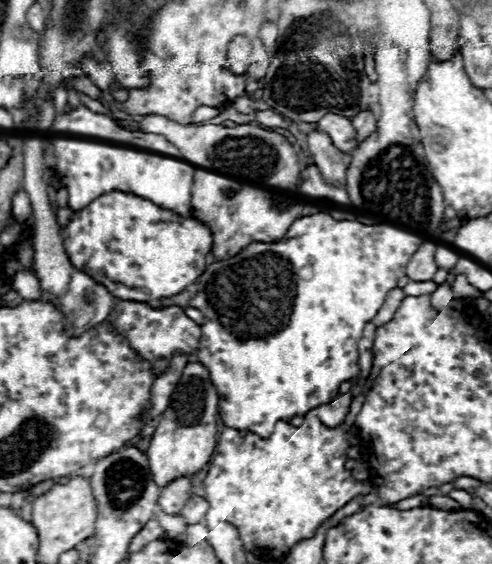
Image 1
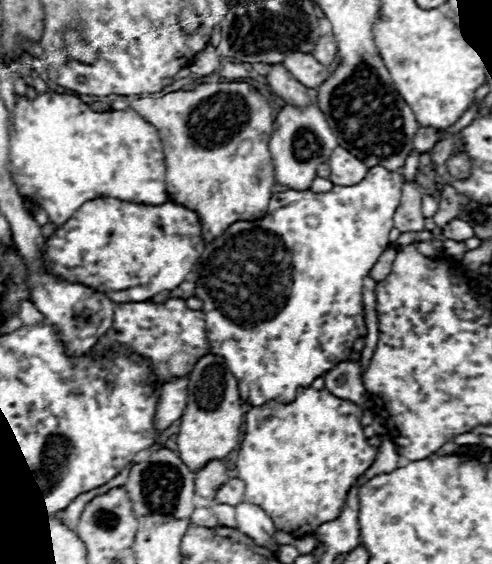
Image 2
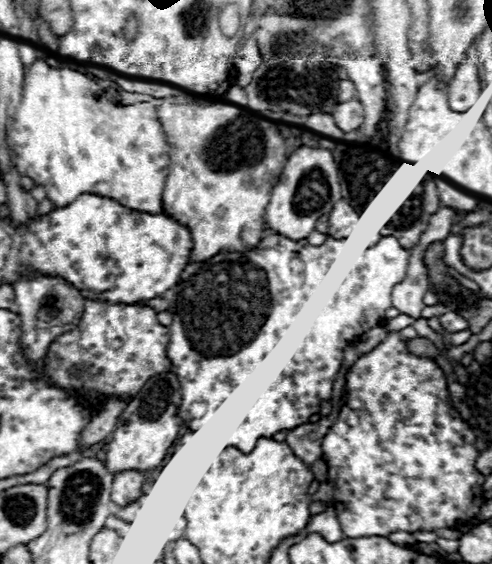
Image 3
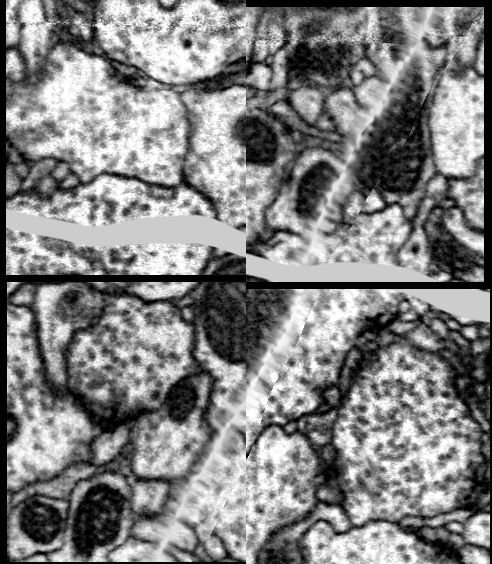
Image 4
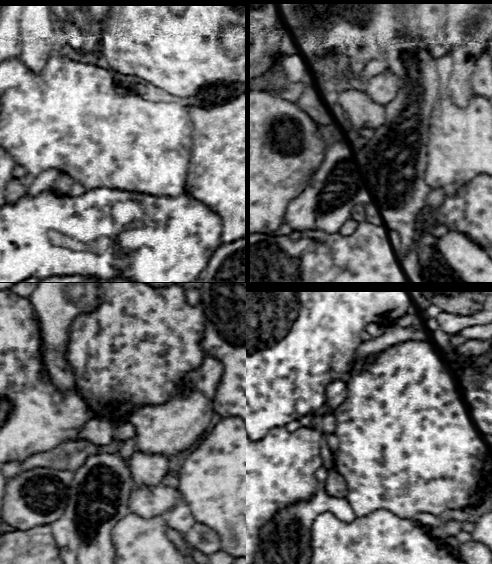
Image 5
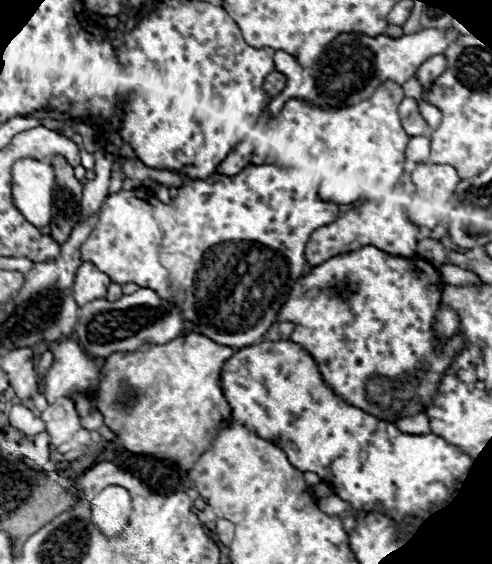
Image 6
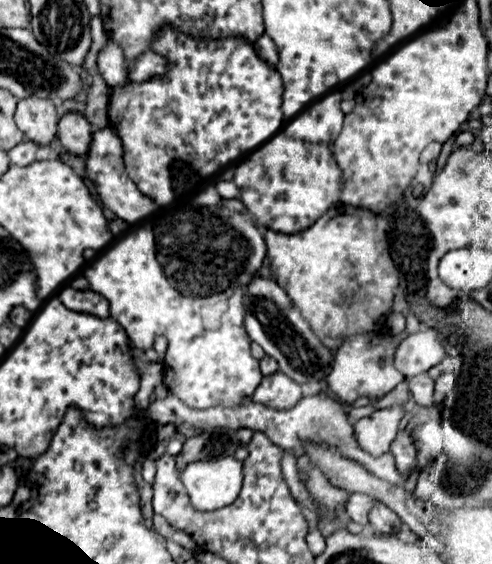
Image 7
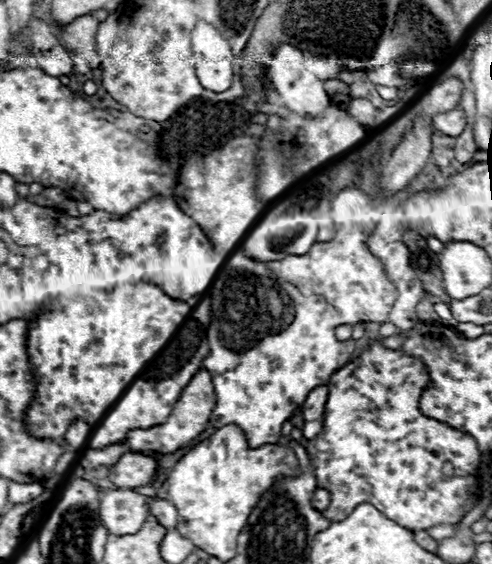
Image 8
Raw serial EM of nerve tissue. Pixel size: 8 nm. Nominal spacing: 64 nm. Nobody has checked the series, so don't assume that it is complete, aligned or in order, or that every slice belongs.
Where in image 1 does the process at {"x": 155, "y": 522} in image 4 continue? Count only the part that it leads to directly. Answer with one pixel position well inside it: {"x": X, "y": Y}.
{"x": 198, "y": 507}

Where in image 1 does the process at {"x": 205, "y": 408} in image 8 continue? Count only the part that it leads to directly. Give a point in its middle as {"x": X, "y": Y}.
{"x": 187, "y": 435}

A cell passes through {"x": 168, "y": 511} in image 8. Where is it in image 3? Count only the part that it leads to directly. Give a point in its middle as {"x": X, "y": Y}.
{"x": 190, "y": 561}

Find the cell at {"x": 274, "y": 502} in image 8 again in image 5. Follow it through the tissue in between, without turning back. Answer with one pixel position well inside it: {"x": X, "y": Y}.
{"x": 283, "y": 553}

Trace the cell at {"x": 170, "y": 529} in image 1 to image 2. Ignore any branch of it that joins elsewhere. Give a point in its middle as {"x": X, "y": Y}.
{"x": 226, "y": 515}

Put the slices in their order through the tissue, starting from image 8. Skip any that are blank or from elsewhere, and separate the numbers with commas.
8, 7, 6, 5, 4, 3, 2, 1

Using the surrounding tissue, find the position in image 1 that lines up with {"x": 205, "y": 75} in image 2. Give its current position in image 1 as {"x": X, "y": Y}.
{"x": 243, "y": 117}

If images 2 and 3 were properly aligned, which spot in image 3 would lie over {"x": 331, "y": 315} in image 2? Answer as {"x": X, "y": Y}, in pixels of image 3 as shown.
{"x": 306, "y": 373}

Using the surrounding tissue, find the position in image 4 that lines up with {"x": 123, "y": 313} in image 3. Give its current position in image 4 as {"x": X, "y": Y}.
{"x": 144, "y": 311}

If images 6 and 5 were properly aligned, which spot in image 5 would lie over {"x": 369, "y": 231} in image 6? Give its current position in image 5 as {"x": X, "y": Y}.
{"x": 180, "y": 416}

